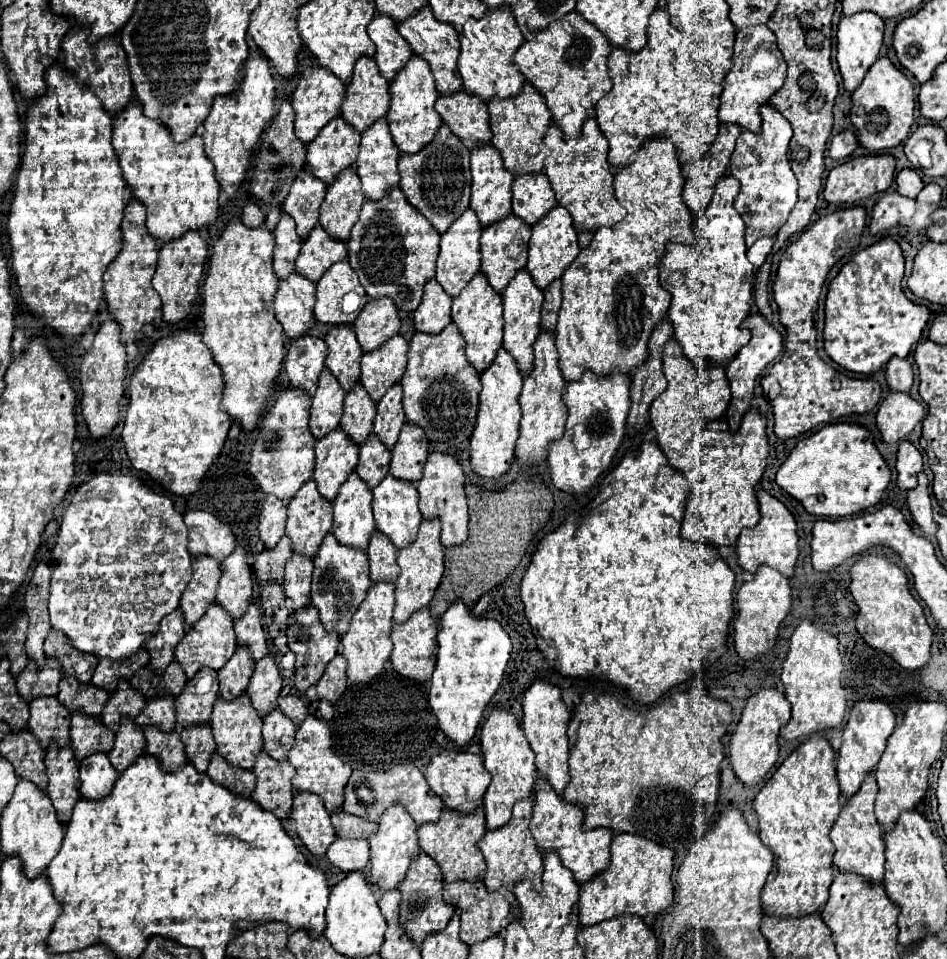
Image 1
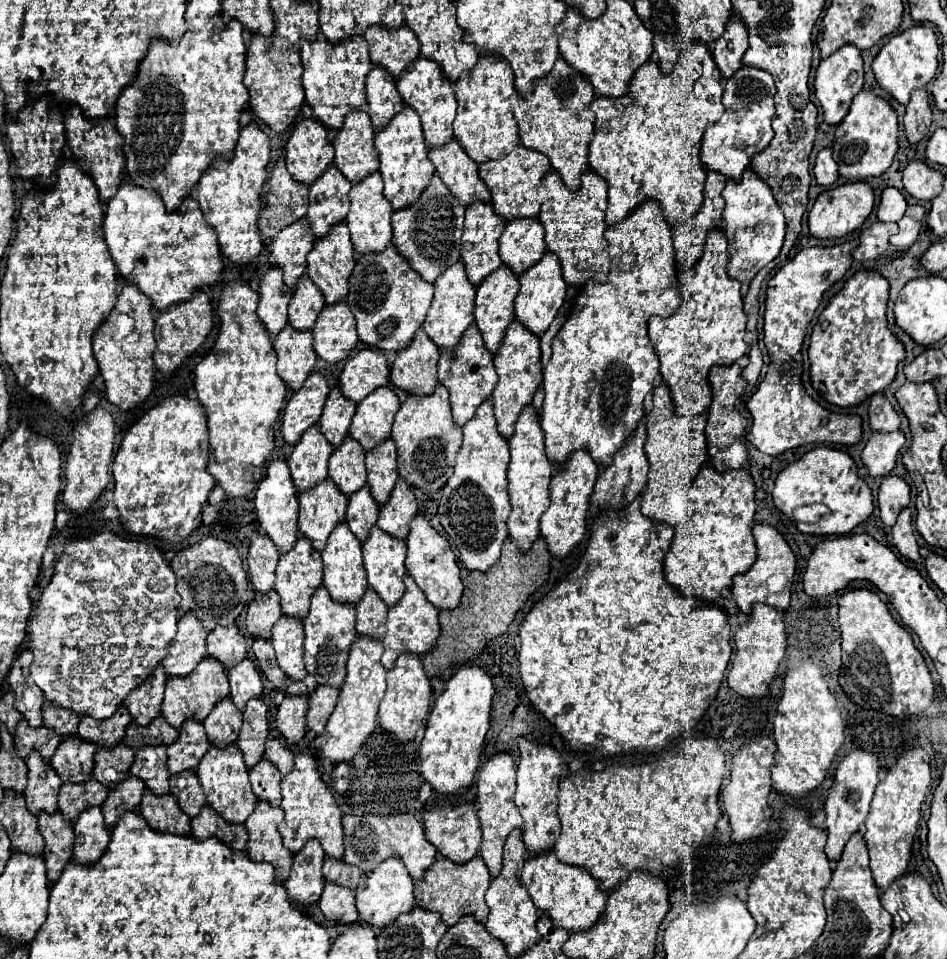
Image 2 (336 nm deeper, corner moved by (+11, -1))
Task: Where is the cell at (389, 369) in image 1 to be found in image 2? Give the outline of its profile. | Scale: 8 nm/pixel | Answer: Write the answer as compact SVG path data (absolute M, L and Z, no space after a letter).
M381 386L357 404L349 434L365 448L371 450L391 436L393 416L399 410L399 396L393 386Z

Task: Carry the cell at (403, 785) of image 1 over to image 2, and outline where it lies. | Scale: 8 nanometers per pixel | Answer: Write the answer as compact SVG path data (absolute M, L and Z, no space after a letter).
M343 814L343 832L345 832L345 854L343 860L349 864L355 864L363 870L363 874L369 874L381 860L389 858L391 854L399 854L409 874L419 880L423 878L423 872L433 864L437 856L437 848L425 838L421 822L415 818L415 814Z

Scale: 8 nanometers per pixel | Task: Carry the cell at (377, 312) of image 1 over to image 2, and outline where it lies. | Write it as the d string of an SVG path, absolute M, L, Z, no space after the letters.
M361 348L357 350L351 360L345 362L339 386L343 396L351 398L353 402L363 400L375 388L389 384L389 366L387 358L377 348Z

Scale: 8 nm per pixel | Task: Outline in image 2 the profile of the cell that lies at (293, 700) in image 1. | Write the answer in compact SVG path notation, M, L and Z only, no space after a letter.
M267 738L265 744L265 758L271 760L281 774L287 774L293 768L293 752L281 738Z

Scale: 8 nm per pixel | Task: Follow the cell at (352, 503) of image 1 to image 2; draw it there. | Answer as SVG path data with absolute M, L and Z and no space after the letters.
M347 522L339 524L333 528L329 534L327 546L323 548L323 586L329 590L331 598L337 602L349 602L355 604L367 590L367 580L365 580L365 568L363 568L363 558L361 558L361 542L353 536L349 530Z

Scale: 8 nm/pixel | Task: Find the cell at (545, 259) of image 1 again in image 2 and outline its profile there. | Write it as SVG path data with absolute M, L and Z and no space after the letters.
M545 252L543 260L533 264L519 276L519 284L521 284L521 290L515 298L515 316L527 330L541 336L549 328L557 310L561 308L565 300L565 292L567 292L567 284L563 280L563 272L561 272L561 264L557 256L553 252Z

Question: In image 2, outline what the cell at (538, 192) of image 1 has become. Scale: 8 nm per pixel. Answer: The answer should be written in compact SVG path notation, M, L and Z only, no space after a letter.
M517 218L505 224L499 238L499 256L515 274L539 262L545 250L545 230L537 218Z

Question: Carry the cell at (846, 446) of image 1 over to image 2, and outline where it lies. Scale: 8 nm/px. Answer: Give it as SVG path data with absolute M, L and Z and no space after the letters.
M817 446L807 454L803 454L799 460L791 462L785 470L781 470L779 476L775 478L773 502L787 516L791 516L797 506L817 504L817 502L825 504L831 512L823 516L817 524L797 522L797 528L801 532L815 534L815 536L845 536L857 524L867 520L869 514L873 512L871 488L859 476L857 464L845 450L831 448L831 446Z

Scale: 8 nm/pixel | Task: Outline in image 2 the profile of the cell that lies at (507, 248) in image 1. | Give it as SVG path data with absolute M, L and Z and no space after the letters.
M501 264L479 286L475 298L475 324L483 334L487 350L493 354L505 334L507 324L515 318L515 296L519 292L517 276L507 264Z

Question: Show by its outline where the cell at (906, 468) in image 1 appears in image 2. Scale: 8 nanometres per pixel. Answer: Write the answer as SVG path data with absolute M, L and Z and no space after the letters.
M885 476L879 486L879 510L881 510L881 520L887 526L893 526L901 508L909 506L909 484L901 476Z

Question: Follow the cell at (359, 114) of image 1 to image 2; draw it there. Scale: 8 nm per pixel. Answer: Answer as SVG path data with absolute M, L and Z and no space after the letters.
M351 110L345 116L343 128L337 130L335 136L333 136L333 146L335 146L335 154L337 154L335 164L347 176L347 180L353 182L353 184L363 180L367 174L371 174L371 172L375 172L379 168L373 136L375 136L375 130L373 130L373 124L371 124L369 114L365 110Z

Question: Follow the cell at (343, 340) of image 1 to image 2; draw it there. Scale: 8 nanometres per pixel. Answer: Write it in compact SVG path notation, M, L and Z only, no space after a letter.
M333 386L319 420L321 432L333 446L341 444L343 438L347 436L353 414L355 414L355 402L345 398L343 392L339 392L339 386Z

